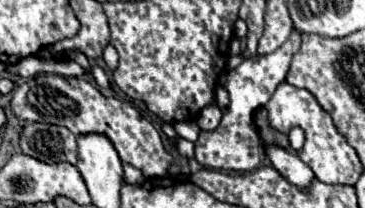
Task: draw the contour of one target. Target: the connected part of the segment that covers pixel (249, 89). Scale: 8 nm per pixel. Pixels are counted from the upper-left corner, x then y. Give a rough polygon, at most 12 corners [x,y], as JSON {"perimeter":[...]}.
{"perimeter":[[301,45],[247,57],[227,73],[231,105],[195,141],[203,167],[253,171],[265,161],[253,113],[285,81]]}

